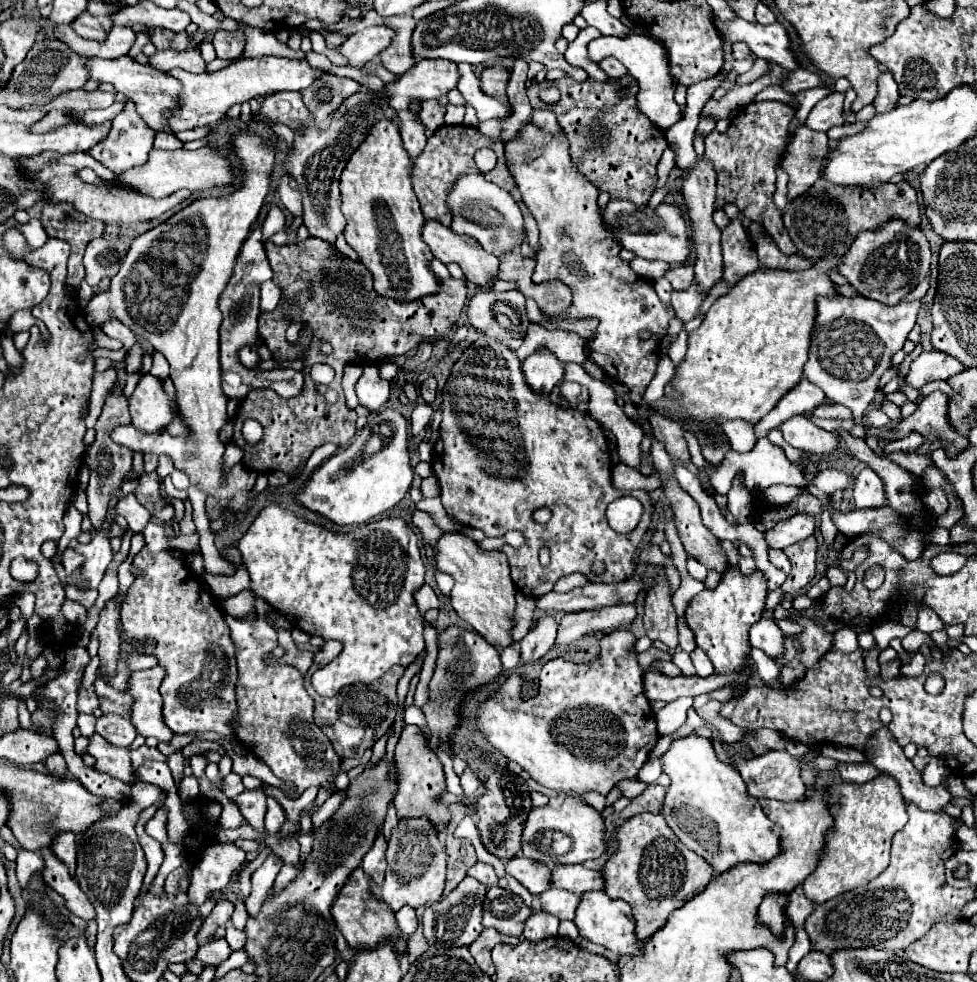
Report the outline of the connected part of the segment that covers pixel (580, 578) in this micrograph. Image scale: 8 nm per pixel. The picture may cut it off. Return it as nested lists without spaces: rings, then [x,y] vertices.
[[[575,572],[575,574],[559,578],[557,584],[555,584],[555,592],[569,592],[569,590],[581,588],[585,584],[589,584],[589,578],[585,574],[581,574],[581,572]]]

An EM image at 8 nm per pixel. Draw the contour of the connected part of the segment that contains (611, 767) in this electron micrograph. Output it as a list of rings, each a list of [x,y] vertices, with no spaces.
[[[615,630],[601,640],[601,660],[591,664],[575,664],[563,658],[555,658],[543,664],[539,694],[525,700],[521,692],[511,694],[511,676],[481,702],[477,710],[479,732],[509,760],[517,762],[531,774],[541,786],[557,792],[589,792],[597,790],[609,794],[609,790],[623,778],[635,778],[639,768],[647,762],[649,752],[657,744],[657,726],[643,694],[641,668],[637,656],[629,654],[637,638],[629,630]]]

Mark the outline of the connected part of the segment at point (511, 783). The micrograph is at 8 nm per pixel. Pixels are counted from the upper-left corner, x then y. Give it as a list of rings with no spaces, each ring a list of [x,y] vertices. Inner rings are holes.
[[[509,768],[493,770],[489,780],[485,782],[485,794],[479,796],[477,802],[473,804],[483,846],[501,860],[513,858],[519,852],[519,838],[529,810],[531,810],[531,796],[527,790],[527,782],[519,774],[513,774]]]

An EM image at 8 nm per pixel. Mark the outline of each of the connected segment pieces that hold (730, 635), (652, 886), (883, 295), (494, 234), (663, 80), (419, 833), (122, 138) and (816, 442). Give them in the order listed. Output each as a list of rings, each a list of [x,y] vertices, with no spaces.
[[[727,566],[717,588],[703,590],[689,602],[685,618],[695,632],[697,646],[709,656],[717,674],[731,674],[731,670],[743,666],[743,658],[749,656],[749,628],[761,618],[765,598],[767,578],[761,570],[747,576],[737,566]]]
[[[637,814],[623,820],[611,834],[615,854],[603,864],[605,894],[623,898],[633,908],[635,936],[651,938],[669,918],[669,914],[685,906],[693,896],[705,890],[713,878],[713,868],[705,858],[683,846],[661,814]]]
[[[891,218],[879,230],[865,230],[857,236],[839,264],[839,272],[859,294],[893,306],[929,274],[929,264],[931,246],[921,226],[907,226],[907,222],[899,218]]]
[[[471,174],[459,178],[459,182],[453,186],[449,194],[449,210],[453,214],[451,228],[457,230],[457,234],[469,234],[475,240],[483,244],[483,248],[491,254],[495,254],[499,260],[507,252],[513,250],[513,246],[521,246],[525,240],[525,216],[521,212],[519,202],[505,192],[503,188],[495,186],[493,182],[487,182],[483,176]]]
[[[629,30],[629,34],[625,38],[619,36],[599,36],[597,40],[591,40],[589,46],[589,58],[593,62],[603,60],[605,56],[615,56],[627,70],[631,76],[637,78],[639,92],[636,95],[637,106],[643,114],[647,114],[651,118],[651,122],[661,128],[661,130],[669,130],[673,124],[677,124],[683,114],[681,108],[677,106],[677,102],[673,100],[673,92],[675,92],[675,82],[669,76],[669,62],[665,58],[663,46],[657,44],[655,40],[635,34],[633,30]]]
[[[425,816],[401,818],[391,832],[385,858],[387,872],[385,882],[381,886],[381,896],[393,910],[399,910],[405,904],[409,904],[411,908],[419,908],[425,904],[433,904],[441,898],[445,888],[447,850],[441,844],[431,820],[427,820]]]
[[[129,102],[127,110],[113,120],[109,134],[97,146],[93,146],[89,154],[105,168],[119,174],[147,160],[147,154],[153,148],[153,136],[155,130],[151,130],[139,118],[135,104]]]
[[[795,416],[785,420],[779,426],[779,430],[783,432],[783,438],[787,444],[791,444],[793,448],[805,450],[809,454],[817,454],[819,458],[829,458],[839,448],[837,434],[815,426],[805,416]]]

